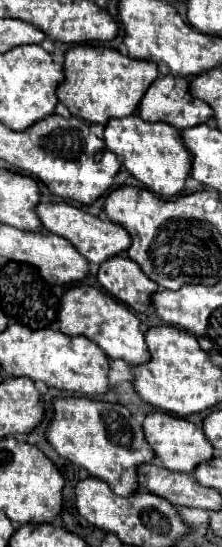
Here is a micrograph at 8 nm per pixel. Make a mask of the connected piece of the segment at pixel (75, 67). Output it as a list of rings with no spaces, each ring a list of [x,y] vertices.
[[[74,45],[64,53],[64,81],[56,87],[56,95],[72,115],[106,125],[112,117],[132,115],[156,77],[158,69],[152,61],[132,59],[112,47]]]

